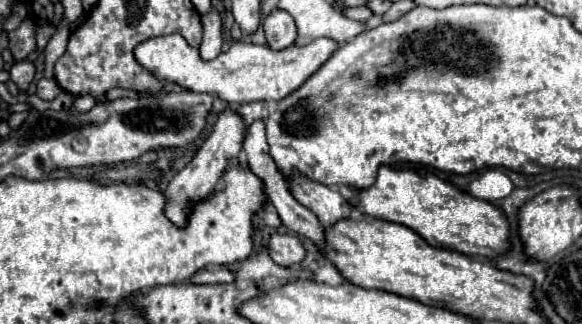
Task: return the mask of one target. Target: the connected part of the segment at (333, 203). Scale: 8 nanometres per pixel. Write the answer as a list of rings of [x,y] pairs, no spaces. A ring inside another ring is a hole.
[[[297,171],[291,177],[291,193],[301,205],[311,209],[319,217],[323,227],[331,227],[337,221],[351,217],[353,207],[337,189],[309,181]]]

